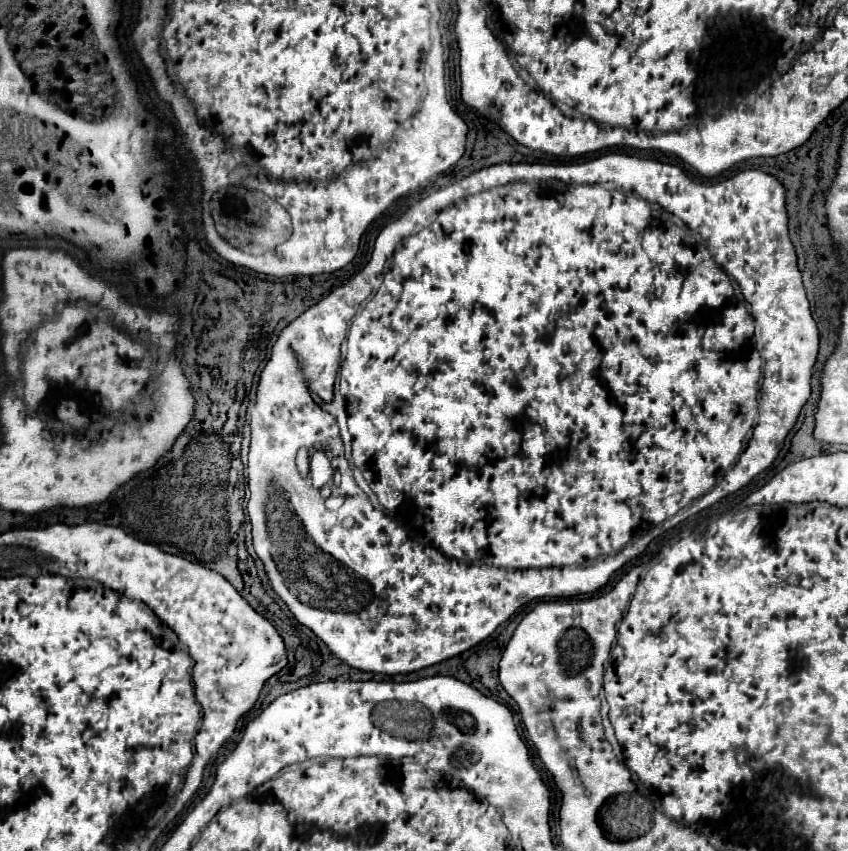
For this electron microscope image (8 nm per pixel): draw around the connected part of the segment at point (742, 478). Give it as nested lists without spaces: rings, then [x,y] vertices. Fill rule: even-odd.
[[[607,153],[607,154],[604,154],[604,156],[602,156],[602,155],[601,155],[601,156],[600,156],[600,158],[596,158],[596,160],[590,160],[590,162],[584,162],[584,164],[568,164],[568,163],[564,163],[564,164],[494,164],[494,166],[488,166],[488,168],[482,168],[482,170],[480,170],[480,172],[476,172],[476,174],[472,174],[472,176],[468,176],[468,178],[466,178],[466,180],[462,180],[462,182],[457,182],[457,183],[454,183],[454,184],[452,184],[452,185],[449,185],[449,186],[447,186],[447,188],[442,188],[442,189],[440,189],[440,190],[438,190],[438,191],[437,191],[437,192],[436,192],[436,193],[434,193],[434,194],[432,194],[432,195],[430,195],[430,196],[428,196],[428,197],[426,197],[426,198],[424,198],[424,199],[422,199],[422,200],[420,200],[420,201],[421,201],[421,202],[419,202],[419,201],[418,201],[418,202],[417,202],[417,203],[415,203],[415,204],[414,204],[414,205],[413,205],[413,206],[412,206],[412,207],[411,207],[411,208],[410,208],[410,210],[408,210],[408,214],[406,214],[406,216],[402,216],[402,218],[400,218],[400,220],[396,220],[396,222],[392,222],[392,224],[388,224],[388,225],[387,225],[387,226],[386,226],[386,227],[385,227],[385,228],[383,228],[383,229],[382,229],[382,230],[381,230],[381,231],[380,231],[380,233],[379,233],[379,235],[378,235],[378,237],[377,237],[377,239],[376,239],[376,248],[374,248],[374,252],[372,252],[372,258],[370,258],[370,262],[368,262],[368,264],[366,264],[366,268],[364,268],[364,270],[362,270],[362,272],[360,272],[360,274],[356,274],[356,276],[354,276],[354,278],[352,278],[352,280],[350,280],[350,282],[348,282],[348,284],[344,284],[344,286],[342,286],[342,288],[336,288],[336,290],[334,290],[334,292],[332,292],[332,294],[328,294],[328,296],[326,296],[326,298],[324,298],[324,300],[320,300],[320,302],[318,302],[318,304],[314,304],[314,306],[312,306],[312,308],[308,308],[308,310],[306,310],[306,312],[304,312],[304,314],[302,314],[302,316],[300,316],[300,318],[296,318],[296,320],[294,320],[294,321],[293,321],[293,322],[292,322],[292,323],[290,323],[290,324],[289,324],[289,325],[288,325],[288,326],[287,326],[287,327],[286,327],[286,328],[284,328],[284,329],[283,329],[283,331],[282,331],[282,332],[281,332],[281,333],[280,333],[280,334],[279,334],[279,336],[278,336],[278,340],[277,340],[277,341],[276,341],[276,343],[275,343],[275,344],[274,344],[274,346],[273,346],[273,348],[272,348],[272,354],[271,354],[271,357],[270,357],[270,359],[269,359],[269,360],[268,360],[268,364],[266,364],[266,368],[264,368],[264,370],[262,370],[262,376],[260,376],[260,384],[258,384],[258,392],[256,392],[256,404],[254,404],[254,408],[252,408],[252,412],[250,412],[250,428],[252,428],[252,442],[250,442],[250,460],[248,460],[248,486],[250,486],[250,500],[248,500],[248,516],[250,516],[250,522],[252,522],[252,536],[254,536],[254,550],[256,550],[256,554],[258,554],[258,558],[260,558],[260,560],[262,560],[262,562],[264,562],[264,566],[266,566],[266,572],[268,572],[268,578],[270,578],[270,584],[272,584],[272,588],[274,588],[274,590],[276,590],[276,594],[278,594],[278,596],[280,596],[280,598],[282,598],[282,600],[284,600],[284,602],[286,602],[286,604],[288,604],[288,608],[290,608],[290,610],[292,610],[292,612],[294,612],[294,616],[296,616],[296,620],[298,620],[298,622],[300,622],[300,624],[304,624],[304,626],[308,626],[308,628],[310,628],[310,630],[312,630],[312,632],[314,632],[314,634],[316,634],[316,636],[318,636],[318,638],[322,638],[322,640],[324,640],[324,642],[326,642],[326,646],[328,646],[328,648],[330,648],[330,650],[332,650],[332,654],[336,654],[336,656],[338,656],[338,658],[340,658],[340,660],[344,660],[344,662],[346,662],[346,664],[350,664],[350,666],[352,666],[352,668],[358,668],[358,670],[366,670],[366,672],[380,672],[380,674],[406,674],[406,672],[416,672],[416,670],[420,670],[420,668],[426,668],[426,666],[432,666],[432,664],[436,664],[436,662],[442,662],[442,660],[448,660],[448,658],[452,658],[452,656],[458,656],[458,654],[462,654],[462,652],[466,652],[466,650],[470,650],[470,648],[472,648],[472,646],[476,646],[476,644],[480,644],[480,642],[482,642],[482,640],[486,640],[486,638],[488,638],[488,636],[490,636],[490,634],[492,634],[492,632],[494,632],[494,630],[496,630],[496,628],[498,628],[498,626],[500,626],[500,624],[502,624],[502,622],[506,622],[506,620],[508,620],[508,618],[510,618],[510,616],[512,616],[512,614],[514,614],[514,612],[516,612],[516,608],[520,608],[520,606],[524,606],[524,604],[528,604],[528,602],[530,602],[530,600],[536,600],[536,598],[558,598],[558,596],[574,596],[574,594],[588,594],[588,592],[590,592],[590,588],[594,588],[594,590],[598,590],[598,588],[600,588],[600,586],[604,586],[604,584],[606,584],[606,582],[608,582],[608,578],[610,578],[610,574],[612,574],[612,572],[616,572],[616,570],[618,570],[618,568],[622,568],[622,566],[624,566],[624,564],[626,564],[626,562],[628,562],[628,560],[630,560],[630,558],[634,558],[634,556],[638,556],[638,554],[640,554],[640,552],[644,552],[644,548],[646,548],[646,546],[648,546],[648,544],[650,544],[650,542],[652,542],[652,540],[654,540],[654,538],[656,538],[656,536],[660,536],[660,534],[662,534],[662,533],[664,533],[664,532],[666,532],[666,531],[667,531],[667,530],[669,530],[669,529],[668,529],[668,528],[670,528],[670,526],[676,526],[676,524],[678,524],[678,522],[679,522],[679,524],[680,524],[680,522],[683,522],[683,521],[685,521],[685,520],[686,520],[686,519],[689,519],[689,518],[690,518],[690,517],[692,517],[692,516],[694,516],[694,515],[696,515],[696,514],[698,514],[698,513],[699,513],[699,512],[700,512],[700,510],[704,510],[704,508],[708,508],[708,506],[712,506],[712,504],[716,504],[716,502],[718,502],[718,500],[722,500],[722,498],[725,498],[725,497],[727,497],[727,496],[728,496],[728,494],[732,494],[732,492],[736,492],[736,490],[740,490],[740,488],[742,488],[742,486],[746,486],[746,484],[748,484],[748,482],[750,482],[750,480],[752,480],[752,476],[756,476],[756,474],[758,474],[758,472],[762,472],[762,470],[764,470],[764,468],[768,468],[768,466],[770,466],[770,464],[772,464],[772,462],[774,462],[774,458],[776,458],[776,456],[778,456],[778,452],[780,452],[780,448],[782,448],[782,442],[784,442],[784,438],[786,438],[786,434],[788,434],[788,430],[790,430],[790,428],[792,428],[792,424],[794,424],[794,422],[796,422],[796,418],[798,418],[798,412],[800,412],[800,408],[802,408],[802,406],[804,406],[804,402],[806,402],[806,400],[808,400],[808,396],[810,396],[810,376],[812,376],[812,366],[814,366],[814,362],[816,362],[816,354],[818,354],[818,328],[816,328],[816,322],[814,322],[814,318],[812,318],[812,314],[810,314],[810,304],[808,304],[808,298],[806,298],[806,292],[804,292],[804,286],[802,286],[802,276],[800,276],[800,270],[798,270],[798,264],[796,264],[796,250],[794,250],[794,246],[792,246],[792,240],[790,240],[790,236],[788,236],[788,212],[786,212],[786,188],[784,188],[784,184],[782,184],[782,182],[780,182],[780,180],[778,180],[778,178],[774,178],[774,176],[770,176],[770,174],[766,174],[766,172],[762,172],[762,170],[744,170],[744,172],[739,172],[739,173],[737,173],[737,174],[736,174],[736,175],[734,175],[734,176],[732,176],[732,177],[730,177],[730,178],[721,178],[721,179],[719,179],[719,178],[713,178],[713,181],[712,181],[712,180],[711,180],[711,179],[703,179],[703,180],[699,180],[699,181],[697,181],[697,180],[696,180],[696,179],[693,179],[693,178],[691,178],[691,177],[690,177],[690,176],[688,176],[688,175],[687,175],[687,173],[686,173],[686,172],[685,172],[685,171],[684,171],[684,170],[682,170],[682,168],[678,168],[678,166],[674,166],[674,165],[672,165],[672,164],[662,164],[662,162],[656,162],[656,160],[646,160],[646,158],[636,158],[636,156],[630,156],[630,155],[628,155],[628,154],[624,154],[624,153]],[[606,182],[608,182],[608,184],[614,184],[614,186],[618,186],[618,188],[622,188],[622,190],[626,190],[626,192],[634,192],[634,194],[638,194],[638,196],[640,196],[640,198],[636,198],[636,196],[628,196],[628,194],[626,194],[626,192],[622,192],[622,190],[608,190],[608,188],[604,188],[604,186],[588,186],[588,184],[606,184]],[[668,210],[670,210],[670,212],[672,212],[672,214],[674,214],[674,216],[678,216],[678,218],[680,218],[680,220],[682,220],[682,222],[684,222],[684,224],[686,224],[686,226],[688,226],[688,228],[690,228],[690,230],[688,230],[688,228],[684,228],[684,226],[678,226],[678,224],[672,224],[672,222],[676,222],[676,218],[674,218],[674,216],[672,216],[672,214],[670,214],[670,212],[668,212]],[[432,214],[434,214],[434,218],[432,218],[432,222],[430,222],[430,226],[426,226],[426,228],[423,228],[423,227],[424,227],[424,226],[425,226],[425,225],[426,225],[426,223],[427,223],[427,220],[428,220],[428,219],[429,219],[429,217],[430,217],[430,216],[431,216],[431,215],[432,215]],[[692,230],[694,230],[694,232],[698,232],[698,234],[700,234],[700,236],[702,236],[702,238],[704,238],[704,240],[708,240],[708,242],[710,242],[710,252],[708,252],[708,248],[706,248],[706,242],[704,242],[704,240],[702,240],[702,238],[700,238],[700,236],[698,236],[698,234],[694,234],[694,232],[692,232]],[[392,252],[394,252],[394,256],[392,256],[392,264],[390,264],[390,268],[388,268],[388,272],[386,272],[386,274],[384,274],[384,278],[382,278],[382,284],[380,284],[380,288],[378,288],[378,292],[376,292],[376,294],[374,294],[374,296],[372,296],[372,300],[370,300],[370,302],[366,302],[366,306],[364,306],[364,308],[362,308],[362,310],[360,310],[360,312],[358,312],[358,314],[356,314],[356,316],[354,316],[354,312],[357,312],[357,311],[358,311],[358,310],[359,310],[359,308],[360,308],[360,304],[362,304],[362,302],[364,302],[364,300],[366,300],[366,298],[368,298],[368,296],[370,296],[370,294],[372,294],[372,290],[376,290],[376,286],[378,286],[378,280],[380,280],[380,278],[378,278],[378,274],[382,274],[382,270],[384,270],[384,264],[386,264],[386,260],[388,260],[388,256],[390,256],[390,254],[392,254]],[[726,274],[730,274],[730,276],[732,276],[732,278],[734,278],[734,282],[736,282],[736,290],[738,290],[738,294],[740,294],[740,296],[742,296],[742,298],[744,298],[744,300],[746,300],[746,302],[748,302],[748,304],[752,304],[752,308],[750,308],[750,314],[752,314],[752,316],[750,316],[750,314],[748,314],[748,310],[746,310],[746,306],[744,306],[744,304],[742,304],[742,302],[738,302],[738,300],[736,300],[736,296],[734,296],[734,288],[732,288],[732,284],[730,284],[730,278],[728,278],[728,276],[726,276]],[[344,340],[346,340],[346,356],[344,356],[344,362],[342,362],[342,342],[344,342]],[[756,343],[762,343],[762,344],[763,344],[763,346],[762,346],[762,348],[761,348],[761,351],[760,351],[760,354],[761,354],[761,357],[762,357],[762,360],[763,360],[763,362],[764,362],[764,364],[763,364],[763,374],[764,374],[764,376],[763,376],[763,380],[762,380],[762,390],[760,390],[760,400],[758,400],[758,378],[760,378],[760,366],[762,366],[762,360],[760,360],[760,354],[758,354],[758,350],[756,350]],[[340,364],[341,364],[341,368],[340,368],[340,375],[339,375],[339,378],[340,378],[340,383],[339,383],[339,390],[338,390],[338,389],[337,389],[337,387],[338,387],[338,379],[337,379],[337,381],[336,381],[336,383],[335,383],[335,396],[334,396],[334,380],[336,380],[336,374],[338,374],[338,366],[340,366]],[[328,404],[338,404],[338,408],[337,408],[337,409],[336,409],[336,410],[335,410],[335,418],[334,418],[334,416],[332,416],[332,414],[330,414],[330,412],[328,412]],[[338,425],[339,425],[339,426],[340,426],[340,432],[348,432],[348,430],[350,430],[350,434],[352,434],[352,437],[351,437],[351,443],[352,443],[352,456],[351,456],[351,457],[350,457],[350,458],[349,458],[349,459],[348,459],[348,458],[346,458],[346,457],[345,457],[345,452],[344,452],[344,444],[343,444],[343,441],[342,441],[342,440],[340,440],[340,434],[338,434]],[[304,446],[306,446],[306,448],[308,448],[308,449],[310,449],[310,450],[311,450],[311,451],[312,451],[312,455],[311,455],[311,456],[310,456],[310,465],[309,465],[309,472],[308,472],[308,475],[307,475],[307,477],[306,477],[306,478],[300,478],[300,473],[299,473],[299,471],[298,471],[298,470],[296,470],[296,464],[294,464],[294,460],[296,460],[296,454],[298,454],[298,450],[300,450],[300,448],[304,448]],[[325,489],[326,489],[326,490],[327,490],[327,491],[328,491],[328,492],[329,492],[329,495],[323,495],[323,490],[325,490]],[[406,530],[408,530],[408,532],[410,532],[410,534],[412,534],[412,536],[422,536],[422,538],[424,538],[424,540],[426,540],[426,542],[430,542],[430,546],[422,546],[422,544],[420,544],[420,542],[419,542],[419,541],[417,541],[417,540],[416,540],[416,539],[410,539],[410,538],[408,538],[408,533],[407,533],[407,531],[406,531]]]

